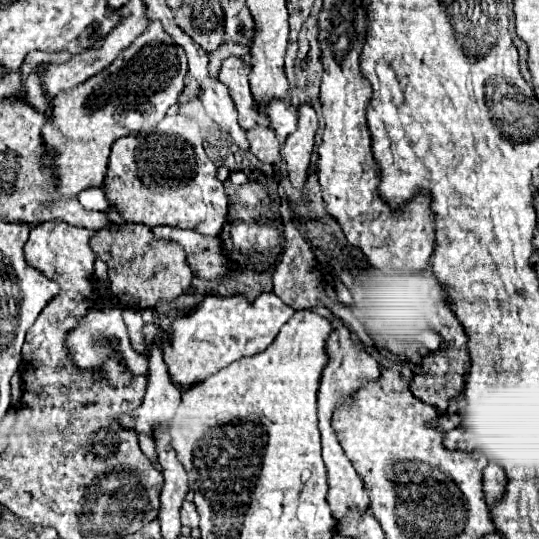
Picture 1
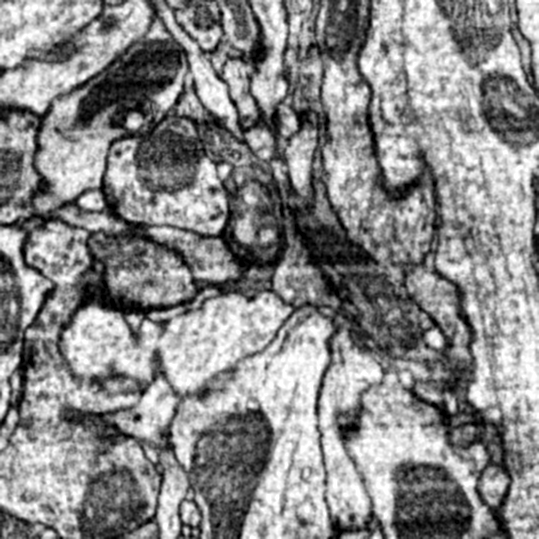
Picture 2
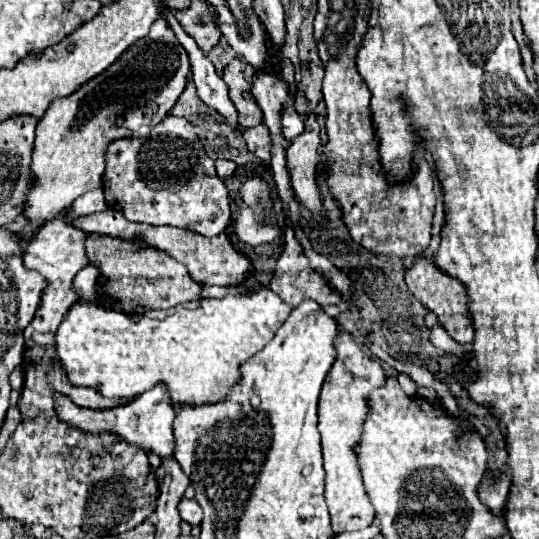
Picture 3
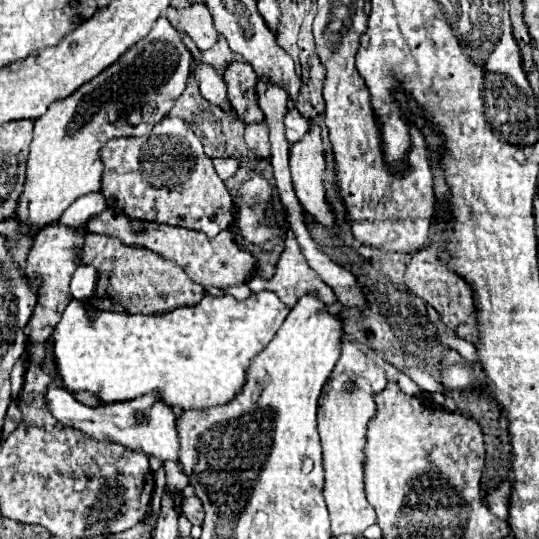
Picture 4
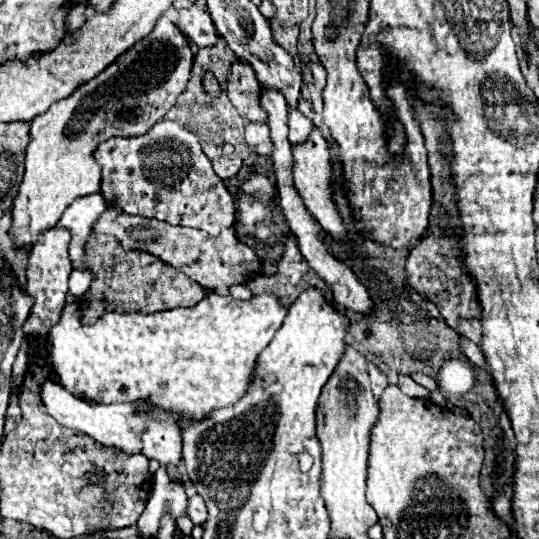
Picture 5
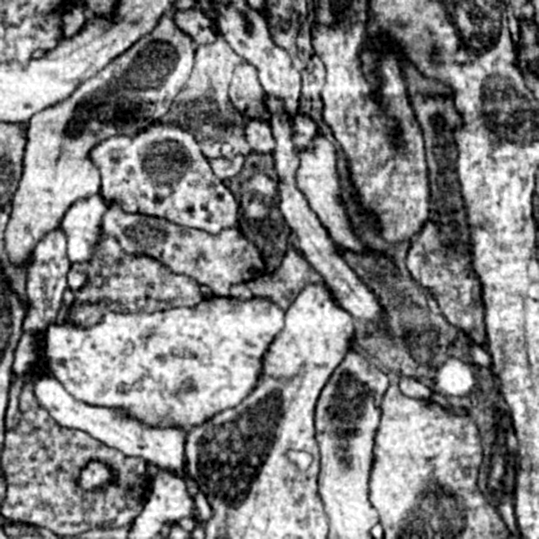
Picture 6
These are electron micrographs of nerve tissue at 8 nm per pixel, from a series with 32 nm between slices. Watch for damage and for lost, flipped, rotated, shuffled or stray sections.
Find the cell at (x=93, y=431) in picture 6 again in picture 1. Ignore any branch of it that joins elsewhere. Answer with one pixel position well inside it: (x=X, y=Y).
(x=162, y=402)

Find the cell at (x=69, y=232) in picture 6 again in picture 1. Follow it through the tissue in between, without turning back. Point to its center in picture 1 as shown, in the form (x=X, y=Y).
(x=94, y=200)

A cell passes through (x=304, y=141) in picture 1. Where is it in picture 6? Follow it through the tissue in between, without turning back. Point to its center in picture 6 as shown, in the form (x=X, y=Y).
(x=317, y=177)

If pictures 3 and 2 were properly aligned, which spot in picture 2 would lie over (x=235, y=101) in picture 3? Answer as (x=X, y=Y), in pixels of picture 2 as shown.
(x=235, y=101)

